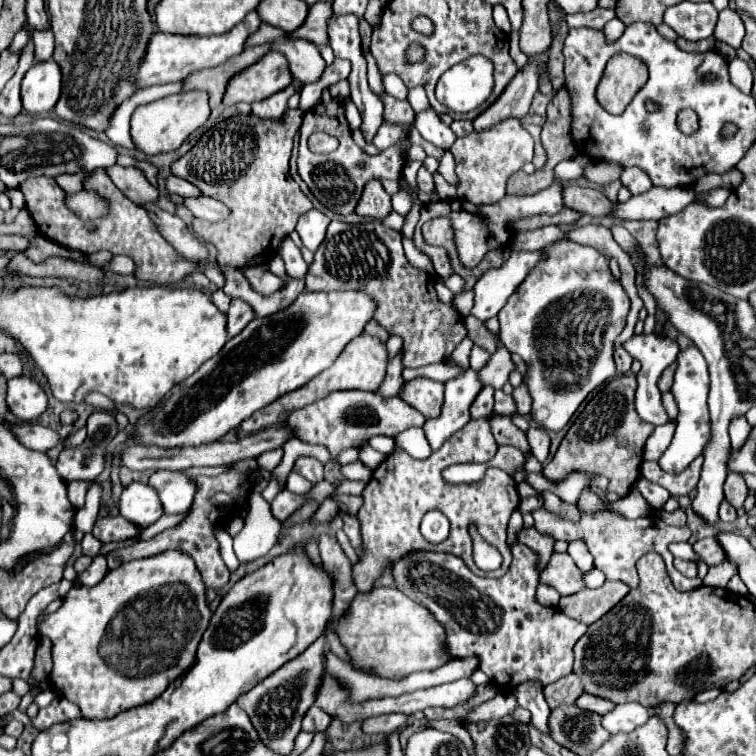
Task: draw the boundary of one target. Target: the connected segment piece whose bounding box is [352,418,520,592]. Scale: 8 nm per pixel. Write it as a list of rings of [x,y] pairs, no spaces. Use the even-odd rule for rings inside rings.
[[[486,418],[480,420],[471,419],[462,430],[458,430],[454,436],[450,436],[440,450],[436,450],[426,460],[414,460],[406,452],[396,450],[390,454],[372,474],[366,490],[362,492],[364,504],[358,512],[360,520],[360,534],[362,534],[362,556],[352,566],[354,586],[358,592],[368,592],[374,588],[374,582],[384,574],[386,568],[390,568],[400,556],[408,556],[408,552],[450,552],[454,556],[460,556],[466,566],[476,576],[488,576],[488,578],[500,578],[506,574],[510,566],[510,548],[506,546],[506,524],[510,520],[510,514],[518,508],[520,496],[516,490],[516,482],[510,474],[502,472],[500,468],[488,468],[486,476],[480,482],[474,484],[446,484],[440,476],[442,468],[456,464],[456,462],[490,462],[496,454],[496,440],[492,436],[490,424]],[[438,510],[442,512],[452,528],[448,540],[442,544],[428,544],[420,534],[420,520],[426,512]],[[468,526],[476,526],[480,536],[494,546],[502,554],[502,566],[494,572],[484,572],[474,564],[472,558],[472,536],[468,532]]]

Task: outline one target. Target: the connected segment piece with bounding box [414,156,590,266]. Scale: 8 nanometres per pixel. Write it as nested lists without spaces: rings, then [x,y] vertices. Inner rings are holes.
[[[576,156],[572,160],[564,160],[560,162],[556,168],[554,168],[554,182],[552,186],[532,194],[532,196],[504,196],[496,206],[488,206],[488,218],[482,218],[480,216],[480,210],[478,206],[474,204],[468,204],[464,200],[436,200],[436,202],[426,202],[422,204],[422,210],[420,210],[420,220],[416,224],[416,230],[414,230],[414,242],[416,246],[430,254],[434,260],[438,258],[446,258],[446,252],[442,248],[436,248],[436,246],[430,246],[422,236],[420,236],[420,224],[426,222],[426,220],[432,220],[432,218],[450,218],[452,224],[454,224],[454,246],[456,246],[456,252],[458,252],[458,260],[464,264],[464,266],[478,266],[478,262],[484,258],[484,254],[492,248],[498,248],[498,246],[506,246],[512,232],[508,228],[508,222],[514,220],[514,218],[524,218],[524,216],[534,216],[534,214],[558,214],[562,208],[564,208],[564,202],[562,202],[562,188],[564,188],[564,182],[568,180],[574,180],[578,176],[582,176],[582,168],[588,164],[590,158],[586,156]]]

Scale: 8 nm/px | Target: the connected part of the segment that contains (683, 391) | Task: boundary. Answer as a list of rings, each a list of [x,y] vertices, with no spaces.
[[[698,348],[682,350],[678,354],[676,362],[678,362],[678,370],[676,370],[674,386],[670,392],[674,394],[674,400],[678,404],[678,418],[676,418],[678,426],[676,426],[676,434],[674,434],[672,444],[658,460],[658,464],[666,472],[682,472],[698,454],[702,454],[704,446],[710,440],[710,418],[708,418],[708,406],[706,406],[706,392],[710,388],[710,376],[708,376],[706,362],[704,362]]]

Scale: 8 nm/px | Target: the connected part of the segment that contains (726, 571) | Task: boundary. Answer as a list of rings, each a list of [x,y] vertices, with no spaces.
[[[724,560],[722,564],[718,564],[718,566],[714,566],[714,568],[708,570],[708,574],[706,574],[706,578],[704,578],[704,584],[706,584],[706,586],[714,586],[714,588],[716,588],[716,586],[718,586],[718,588],[724,588],[734,574],[736,574],[734,564],[728,562],[728,560]]]

